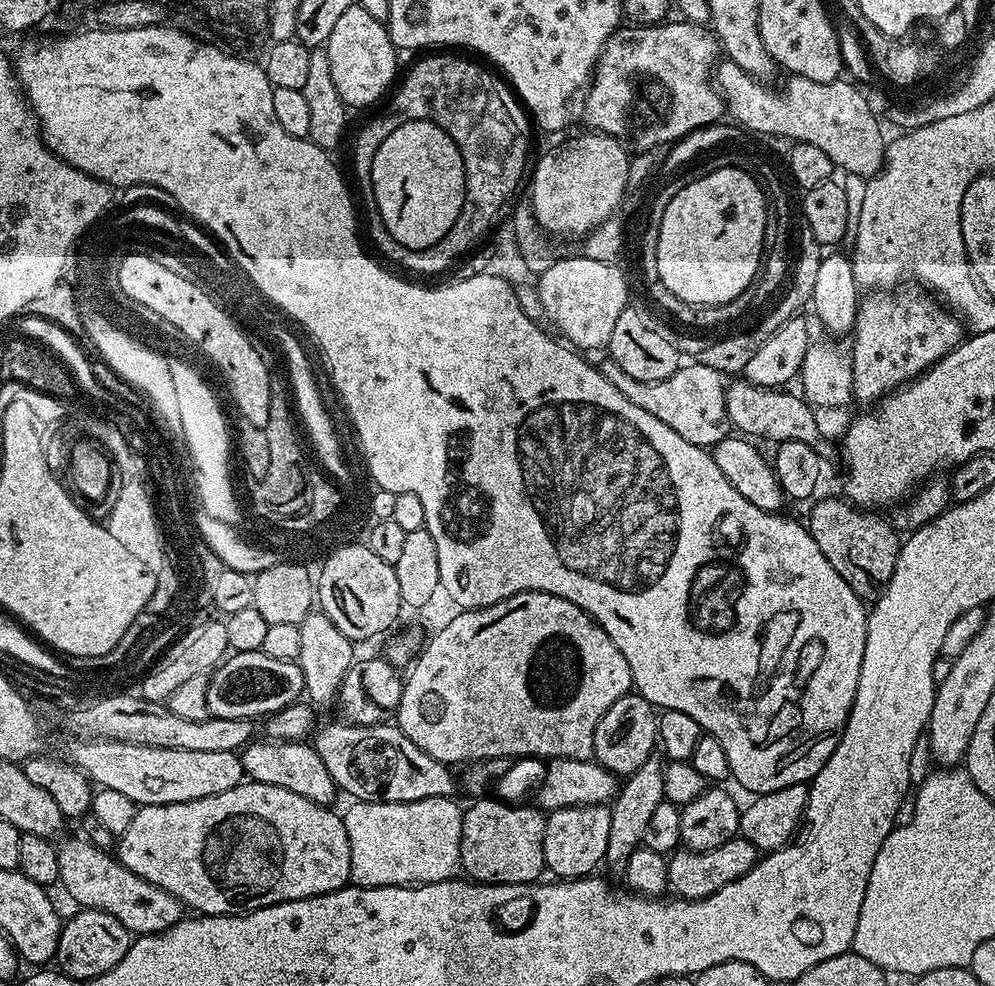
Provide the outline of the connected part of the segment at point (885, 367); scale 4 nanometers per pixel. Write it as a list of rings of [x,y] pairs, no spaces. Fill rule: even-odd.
[[[900,286],[895,290],[872,290],[868,297],[866,295],[859,301],[859,308],[856,314],[856,326],[854,333],[851,335],[852,348],[850,347],[850,355],[852,357],[852,394],[857,401],[861,400],[864,406],[872,406],[884,399],[889,392],[894,392],[898,388],[904,387],[909,380],[916,379],[917,376],[923,374],[927,368],[938,363],[946,354],[953,352],[960,344],[961,340],[965,339],[966,328],[962,323],[961,317],[955,312],[949,310],[935,295],[929,294],[927,291],[921,290],[919,287],[911,286],[912,288],[904,288],[908,286]]]

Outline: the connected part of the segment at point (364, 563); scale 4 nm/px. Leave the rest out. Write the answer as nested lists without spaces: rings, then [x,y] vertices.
[[[350,548],[348,551],[337,552],[336,556],[328,561],[328,567],[320,564],[314,592],[318,597],[319,611],[325,612],[330,622],[334,622],[334,626],[338,626],[338,630],[342,630],[342,634],[346,634],[353,642],[372,640],[375,636],[382,635],[387,628],[395,626],[402,611],[395,567],[382,562],[378,554],[367,552],[365,548]]]

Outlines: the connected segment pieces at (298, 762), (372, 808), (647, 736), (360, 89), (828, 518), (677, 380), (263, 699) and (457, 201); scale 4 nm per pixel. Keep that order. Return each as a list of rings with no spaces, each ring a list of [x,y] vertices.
[[[256,738],[239,753],[239,758],[249,781],[266,786],[282,786],[286,790],[294,790],[294,794],[302,794],[302,798],[310,798],[310,802],[325,806],[331,805],[331,800],[338,796],[334,778],[330,778],[330,770],[326,770],[326,762],[318,758],[311,743]]]
[[[443,796],[442,798],[422,798],[418,802],[402,802],[401,804],[379,804],[369,800],[357,800],[349,803],[348,809],[343,809],[342,819],[346,826],[346,838],[350,842],[350,880],[358,888],[377,888],[378,886],[402,886],[403,884],[433,884],[443,880],[451,880],[461,871],[460,843],[462,842],[462,822],[464,813],[461,805],[456,805],[455,799]]]
[[[633,690],[627,696],[618,698],[606,714],[598,722],[598,730],[594,730],[592,754],[597,764],[610,770],[617,778],[627,778],[637,772],[654,755],[658,748],[656,725],[658,723],[657,709],[651,702],[642,698],[640,693]]]
[[[359,6],[346,10],[346,14],[338,18],[328,39],[326,51],[330,64],[330,78],[334,78],[334,86],[338,86],[338,94],[349,109],[364,108],[367,104],[374,103],[388,87],[393,87],[397,79],[398,49],[390,38],[385,21],[366,14],[366,10]]]
[[[832,496],[825,500],[817,499],[808,512],[806,527],[814,542],[818,542],[818,550],[826,554],[826,562],[838,570],[842,582],[846,582],[853,596],[859,596],[865,602],[875,601],[894,574],[902,543],[901,533],[875,511],[865,510],[844,498],[839,499]]]
[[[604,358],[598,364],[599,372],[606,382],[620,391],[620,394],[630,398],[631,404],[638,406],[643,412],[648,412],[653,420],[666,422],[676,436],[681,436],[686,444],[696,444],[699,448],[711,449],[723,436],[729,435],[730,425],[726,410],[726,380],[718,370],[710,370],[710,366],[702,366],[699,362],[685,363],[677,368],[670,378],[662,378],[657,384],[642,382],[630,378],[618,362]]]
[[[262,651],[232,652],[209,675],[206,706],[209,716],[252,720],[256,716],[267,718],[274,712],[281,712],[304,695],[304,679],[297,661],[281,662]]]
[[[404,120],[400,122],[397,129],[394,130],[389,137],[382,142],[377,150],[377,154],[373,160],[372,170],[372,197],[371,203],[380,211],[381,220],[386,226],[386,230],[390,232],[402,243],[403,246],[409,247],[410,250],[425,250],[428,246],[434,246],[440,239],[446,236],[446,232],[450,230],[458,218],[459,212],[464,209],[464,167],[462,166],[462,154],[458,150],[458,146],[454,146],[452,139],[445,132],[433,124],[431,120]]]

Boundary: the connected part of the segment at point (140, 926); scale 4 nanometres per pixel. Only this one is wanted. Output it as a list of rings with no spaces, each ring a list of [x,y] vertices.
[[[63,840],[59,841],[56,849],[60,875],[58,884],[68,891],[69,898],[76,906],[110,914],[118,918],[118,922],[122,922],[122,926],[126,926],[132,934],[161,932],[174,926],[185,915],[186,909],[178,898],[138,878],[138,874],[122,866],[115,855],[109,854],[103,848],[97,848],[91,840]]]

